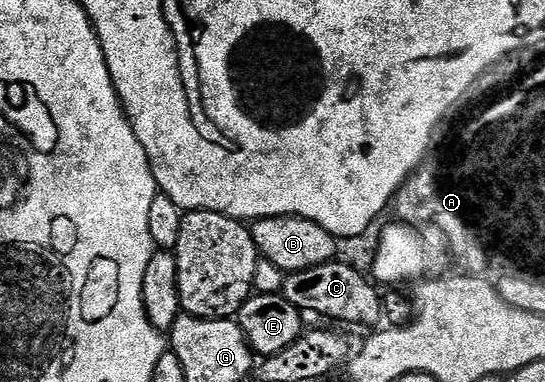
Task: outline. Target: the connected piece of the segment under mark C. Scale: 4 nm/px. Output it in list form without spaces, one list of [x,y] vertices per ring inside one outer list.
[[[335,258],[308,270],[289,273],[282,281],[280,292],[303,314],[315,312],[318,316],[327,316],[330,322],[343,320],[346,324],[367,324],[370,330],[378,330],[383,327],[382,296],[377,292],[379,289],[365,278],[361,271]]]

